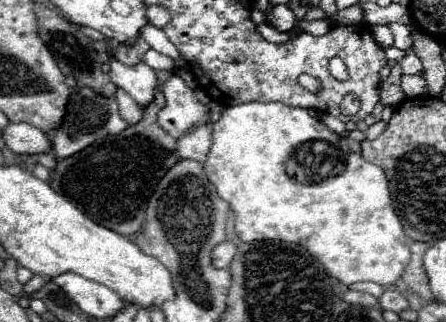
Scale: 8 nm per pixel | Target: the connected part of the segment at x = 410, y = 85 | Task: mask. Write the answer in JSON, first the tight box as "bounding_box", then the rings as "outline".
{"bounding_box":[402,74,428,98],"outline":[[[422,74],[418,76],[402,76],[402,90],[408,98],[420,98],[428,96],[428,86]]]}

